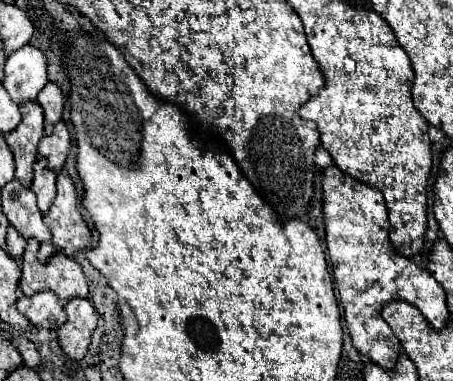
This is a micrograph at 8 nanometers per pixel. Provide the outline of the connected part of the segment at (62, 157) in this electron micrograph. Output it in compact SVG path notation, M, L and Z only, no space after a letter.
M58 122L50 136L42 136L38 144L38 154L48 160L48 168L60 170L66 162L66 156L70 154L70 148L72 148L70 132L64 122Z

